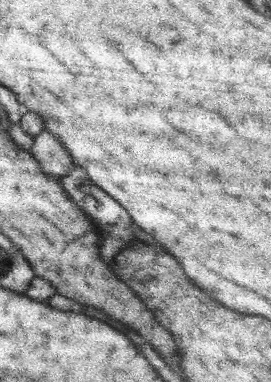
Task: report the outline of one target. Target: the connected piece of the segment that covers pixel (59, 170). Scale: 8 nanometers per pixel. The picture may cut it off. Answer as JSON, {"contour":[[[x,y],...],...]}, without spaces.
{"contour":[[[47,130],[34,137],[32,148],[28,151],[38,160],[42,172],[52,176],[59,184],[63,176],[74,170],[72,156],[66,152],[64,144],[60,144]]]}

